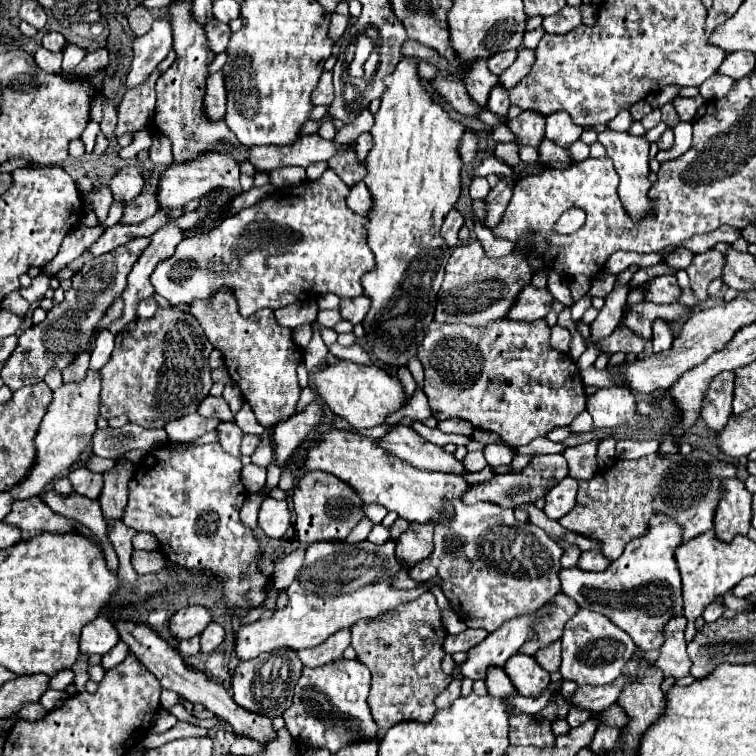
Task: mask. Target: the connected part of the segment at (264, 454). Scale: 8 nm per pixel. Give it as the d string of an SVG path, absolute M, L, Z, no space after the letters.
M262 434L262 448L252 454L252 462L256 466L268 466L272 462L272 448L268 442L268 434Z

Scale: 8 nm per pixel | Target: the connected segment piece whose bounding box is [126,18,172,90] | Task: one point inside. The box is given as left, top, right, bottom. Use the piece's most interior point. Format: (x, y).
(149, 50)

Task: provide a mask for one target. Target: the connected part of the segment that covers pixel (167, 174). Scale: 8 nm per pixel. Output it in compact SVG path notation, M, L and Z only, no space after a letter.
M212 152L212 156L202 156L202 160L198 160L198 164L182 164L182 166L172 164L160 176L156 200L162 210L174 210L174 208L188 204L190 200L196 200L204 192L210 192L210 188L218 188L218 186L232 188L236 192L236 196L242 194L238 164L234 162L232 154L228 154L228 152Z

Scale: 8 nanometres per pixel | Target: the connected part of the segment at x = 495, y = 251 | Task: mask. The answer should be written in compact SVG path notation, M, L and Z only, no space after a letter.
M472 216L472 220L474 220L474 234L476 234L476 238L480 240L484 252L490 258L502 258L502 256L508 256L512 252L512 246L514 246L512 242L502 240L502 238L496 238L492 234L492 230L486 228L486 226L482 226L482 224L478 224L478 220L474 216Z

